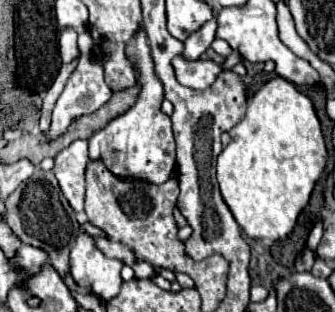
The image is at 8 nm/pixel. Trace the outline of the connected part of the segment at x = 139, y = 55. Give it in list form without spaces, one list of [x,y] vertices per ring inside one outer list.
[[[140,30],[134,36],[134,42],[128,46],[128,56],[138,72],[138,82],[142,84],[142,90],[138,94],[136,104],[116,116],[106,128],[98,130],[88,142],[90,142],[90,160],[102,160],[114,176],[120,180],[142,180],[148,184],[164,184],[172,172],[174,172],[174,162],[176,162],[176,152],[174,152],[174,136],[172,136],[172,126],[170,118],[160,110],[160,104],[164,100],[164,90],[160,80],[154,74],[154,62],[150,56],[150,48],[146,44],[146,32]]]

